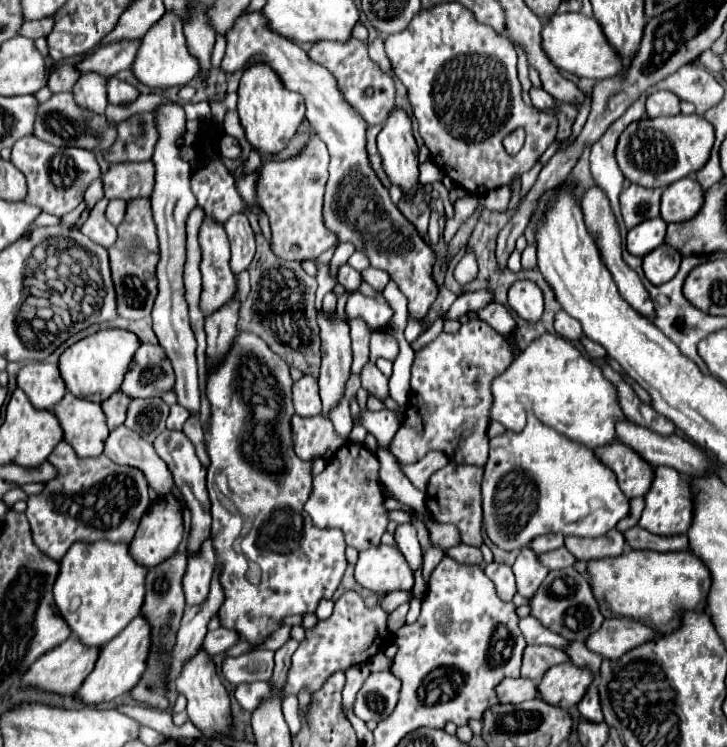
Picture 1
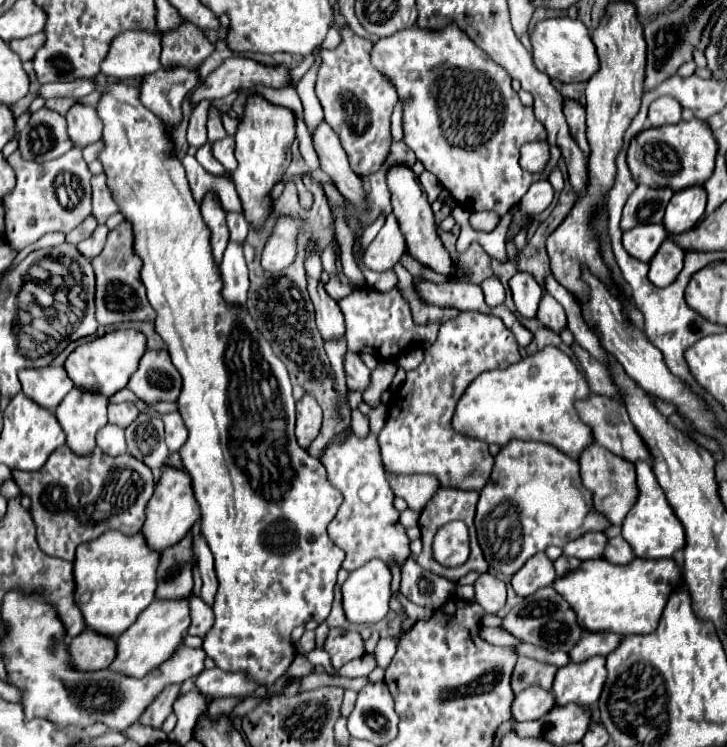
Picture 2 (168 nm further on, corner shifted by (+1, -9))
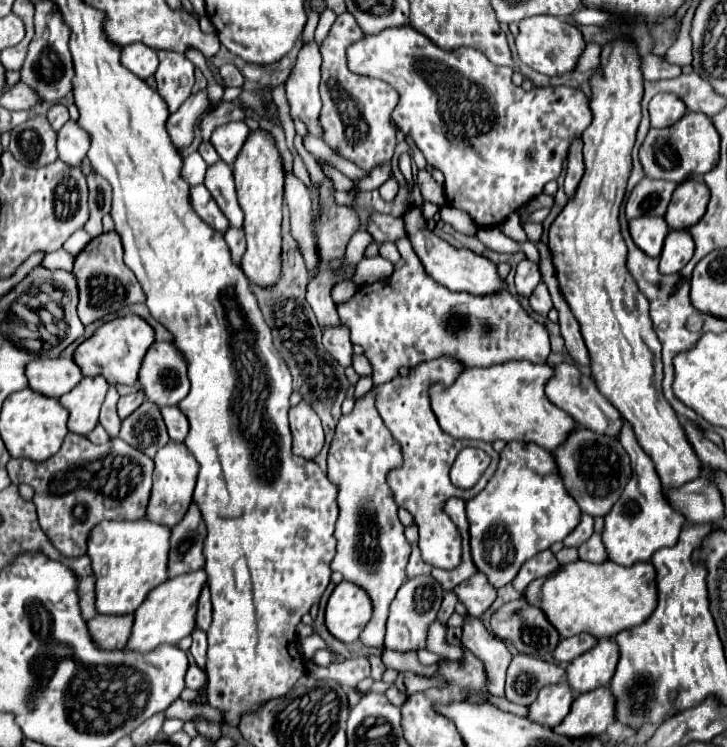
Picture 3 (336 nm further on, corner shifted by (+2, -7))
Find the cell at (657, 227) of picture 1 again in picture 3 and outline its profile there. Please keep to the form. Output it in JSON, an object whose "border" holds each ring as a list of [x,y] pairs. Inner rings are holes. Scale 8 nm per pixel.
{"border":[[[639,217],[629,221],[629,231],[639,249],[643,249],[649,257],[659,257],[669,227],[663,217]]]}

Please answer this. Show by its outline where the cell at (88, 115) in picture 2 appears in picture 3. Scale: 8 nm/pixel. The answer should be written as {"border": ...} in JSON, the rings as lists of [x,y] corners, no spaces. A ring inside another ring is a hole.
{"border":[[[67,121],[63,125],[63,129],[57,133],[57,155],[69,167],[79,167],[83,157],[87,155],[89,135],[85,135],[85,133],[87,131],[83,131],[73,121]]]}

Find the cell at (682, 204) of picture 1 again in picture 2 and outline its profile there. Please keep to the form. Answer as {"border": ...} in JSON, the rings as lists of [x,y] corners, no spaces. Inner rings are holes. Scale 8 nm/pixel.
{"border":[[[700,185],[676,191],[672,201],[666,207],[666,215],[664,215],[664,229],[668,233],[684,233],[690,231],[702,217],[706,211],[706,191]]]}

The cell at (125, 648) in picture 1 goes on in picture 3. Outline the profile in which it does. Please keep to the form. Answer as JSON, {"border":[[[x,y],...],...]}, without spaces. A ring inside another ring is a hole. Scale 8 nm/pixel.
{"border":[[[203,569],[195,573],[185,573],[167,579],[167,583],[161,583],[147,595],[147,599],[139,605],[139,611],[135,611],[135,625],[131,639],[127,643],[129,651],[153,651],[161,643],[177,643],[179,639],[193,633],[195,627],[195,611],[197,611],[197,599],[207,585],[207,573]]]}

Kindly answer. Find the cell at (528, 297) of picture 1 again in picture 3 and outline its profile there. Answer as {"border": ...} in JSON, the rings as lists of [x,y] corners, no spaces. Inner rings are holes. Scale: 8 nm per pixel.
{"border":[[[523,259],[523,261],[517,265],[517,275],[515,275],[517,293],[529,297],[531,291],[539,285],[539,281],[541,281],[539,265],[533,263],[533,261],[529,261],[529,259]]]}

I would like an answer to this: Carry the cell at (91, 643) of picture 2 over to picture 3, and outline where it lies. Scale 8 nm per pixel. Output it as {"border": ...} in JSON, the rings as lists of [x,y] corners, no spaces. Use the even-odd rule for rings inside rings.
{"border":[[[95,615],[91,621],[87,621],[87,627],[101,649],[115,651],[127,645],[127,639],[131,635],[131,623],[133,615]]]}

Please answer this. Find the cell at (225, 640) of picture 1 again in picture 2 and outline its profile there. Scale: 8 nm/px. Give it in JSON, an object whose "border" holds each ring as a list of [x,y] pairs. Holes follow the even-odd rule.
{"border":[[[10,591],[2,603],[2,617],[8,621],[8,635],[2,641],[2,657],[10,675],[10,683],[24,691],[22,707],[26,717],[44,717],[58,727],[86,727],[102,721],[110,729],[122,731],[142,715],[156,693],[160,693],[166,685],[184,683],[204,669],[204,649],[180,647],[168,661],[142,679],[130,679],[108,669],[80,673],[68,663],[64,627],[58,621],[56,611],[42,599],[36,601],[34,597],[24,597],[18,591]]]}

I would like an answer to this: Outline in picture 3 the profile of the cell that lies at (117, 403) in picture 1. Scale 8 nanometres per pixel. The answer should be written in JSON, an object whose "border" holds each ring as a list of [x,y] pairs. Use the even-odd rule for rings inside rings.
{"border":[[[137,389],[135,393],[129,393],[129,395],[125,395],[125,397],[121,397],[119,399],[119,403],[117,403],[117,409],[119,409],[119,417],[121,419],[125,419],[127,415],[131,415],[141,403],[145,401],[145,393],[143,393],[143,389]]]}

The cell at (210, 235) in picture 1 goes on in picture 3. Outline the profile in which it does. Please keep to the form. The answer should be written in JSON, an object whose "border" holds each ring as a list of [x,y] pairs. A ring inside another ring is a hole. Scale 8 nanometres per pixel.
{"border":[[[203,185],[191,187],[191,205],[193,205],[193,211],[197,211],[197,215],[207,225],[211,225],[213,229],[217,229],[221,233],[227,231],[227,227],[229,227],[227,217],[221,213],[221,209],[217,207],[217,203],[211,199],[209,191]]]}

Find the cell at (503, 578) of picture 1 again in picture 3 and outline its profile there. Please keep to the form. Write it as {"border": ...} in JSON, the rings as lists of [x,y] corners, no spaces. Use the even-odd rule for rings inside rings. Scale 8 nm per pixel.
{"border":[[[475,573],[471,579],[457,585],[453,593],[457,595],[459,603],[465,605],[467,613],[473,617],[481,617],[497,597],[497,591],[487,583],[487,577],[481,573]]]}

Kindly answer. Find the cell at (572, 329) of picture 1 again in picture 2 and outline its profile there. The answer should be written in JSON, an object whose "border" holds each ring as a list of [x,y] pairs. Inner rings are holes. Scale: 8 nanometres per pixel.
{"border":[[[544,295],[544,297],[542,297],[536,319],[538,319],[542,325],[546,325],[548,329],[552,329],[554,333],[558,333],[558,335],[568,327],[568,319],[566,319],[564,307],[562,307],[554,297],[550,297],[550,295]]]}

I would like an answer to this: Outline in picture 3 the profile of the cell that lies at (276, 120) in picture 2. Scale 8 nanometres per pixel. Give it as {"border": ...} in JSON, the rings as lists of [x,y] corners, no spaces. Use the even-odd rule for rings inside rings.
{"border":[[[263,129],[251,131],[237,161],[233,165],[237,201],[245,213],[243,229],[247,235],[247,251],[241,269],[247,279],[259,287],[273,287],[281,277],[281,219],[283,219],[283,161],[273,137]]]}

